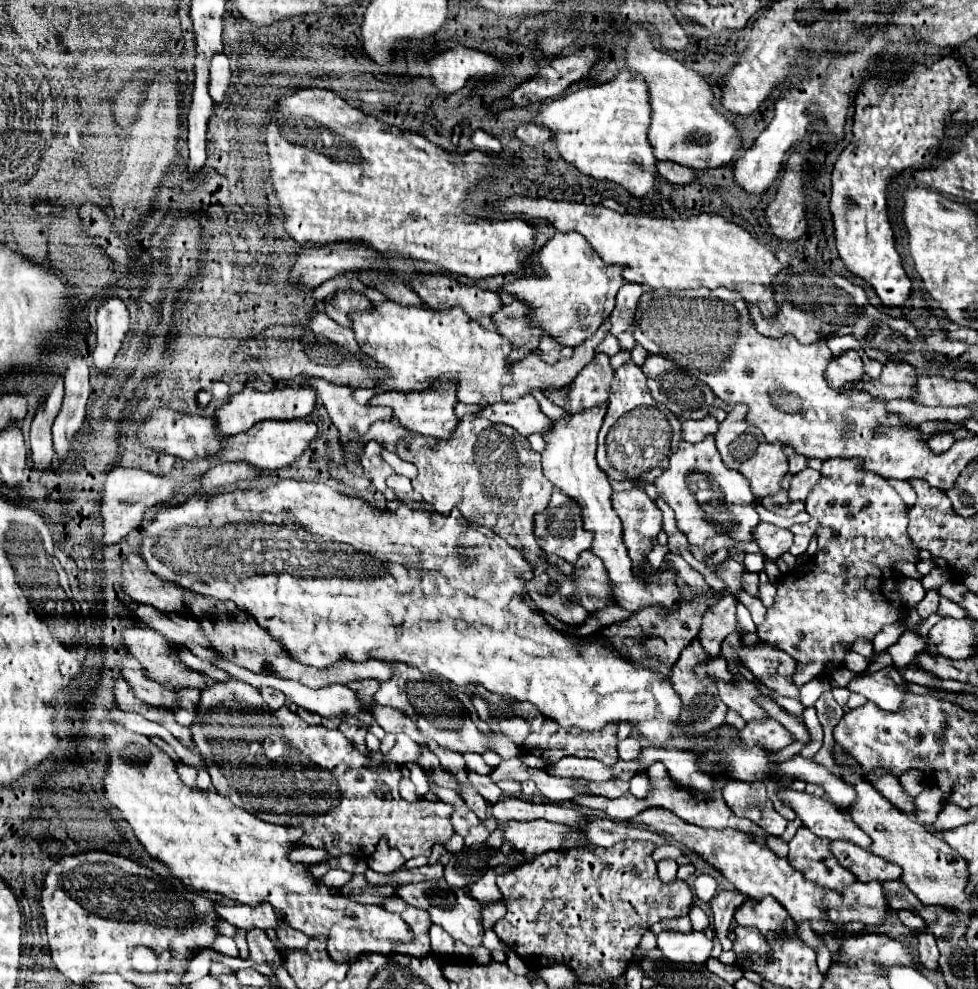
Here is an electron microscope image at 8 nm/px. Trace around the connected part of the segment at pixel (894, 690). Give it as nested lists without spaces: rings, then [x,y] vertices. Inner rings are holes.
[[[878,670],[872,674],[858,674],[848,682],[848,690],[862,694],[866,700],[878,704],[882,710],[896,712],[902,702],[904,690],[902,678],[886,678],[886,670]]]

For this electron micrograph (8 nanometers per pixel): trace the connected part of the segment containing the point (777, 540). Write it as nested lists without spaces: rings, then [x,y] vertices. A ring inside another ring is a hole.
[[[760,522],[754,528],[752,534],[754,534],[754,542],[758,544],[760,552],[768,560],[780,558],[792,546],[792,532],[784,530],[784,528],[778,528],[778,526],[770,523]]]

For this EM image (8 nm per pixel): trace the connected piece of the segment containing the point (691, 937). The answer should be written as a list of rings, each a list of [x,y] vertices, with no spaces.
[[[662,932],[658,934],[658,948],[672,962],[704,964],[710,956],[712,946],[714,946],[712,938],[708,938],[704,932],[688,932],[688,934]]]

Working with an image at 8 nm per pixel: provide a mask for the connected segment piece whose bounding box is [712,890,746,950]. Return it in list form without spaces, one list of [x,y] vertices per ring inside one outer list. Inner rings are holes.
[[[720,890],[712,898],[712,910],[714,910],[714,936],[720,940],[722,950],[730,950],[732,942],[728,940],[728,932],[732,928],[732,918],[738,906],[742,906],[746,898],[738,896],[734,890]]]

